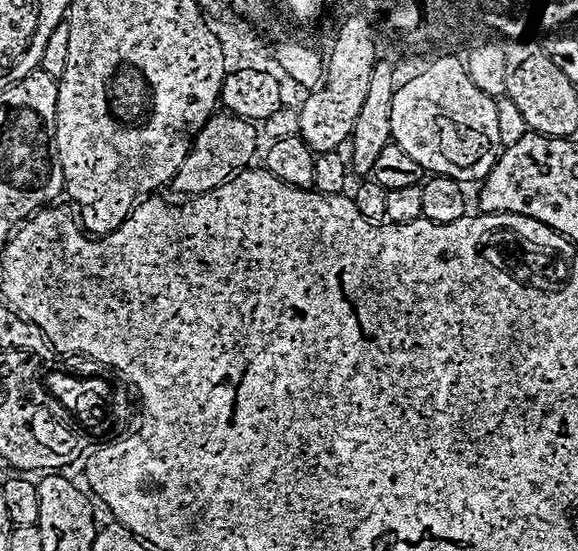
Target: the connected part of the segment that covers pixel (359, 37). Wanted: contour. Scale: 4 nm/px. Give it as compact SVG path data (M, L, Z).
M348 19L336 31L332 52L326 55L326 74L322 82L311 90L298 107L298 134L315 154L339 150L351 138L355 119L366 100L370 79L378 60L372 31L360 19Z

